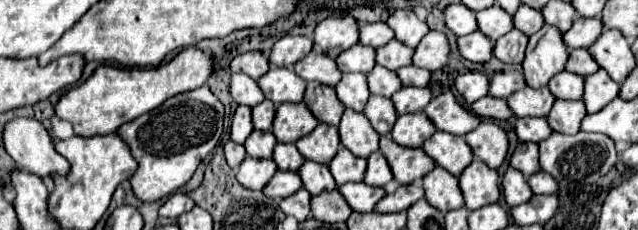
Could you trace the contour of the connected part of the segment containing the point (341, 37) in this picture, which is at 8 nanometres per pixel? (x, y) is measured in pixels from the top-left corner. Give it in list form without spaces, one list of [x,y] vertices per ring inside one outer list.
[[[327,17],[313,31],[313,47],[335,59],[339,53],[357,43],[357,23],[345,17]]]

